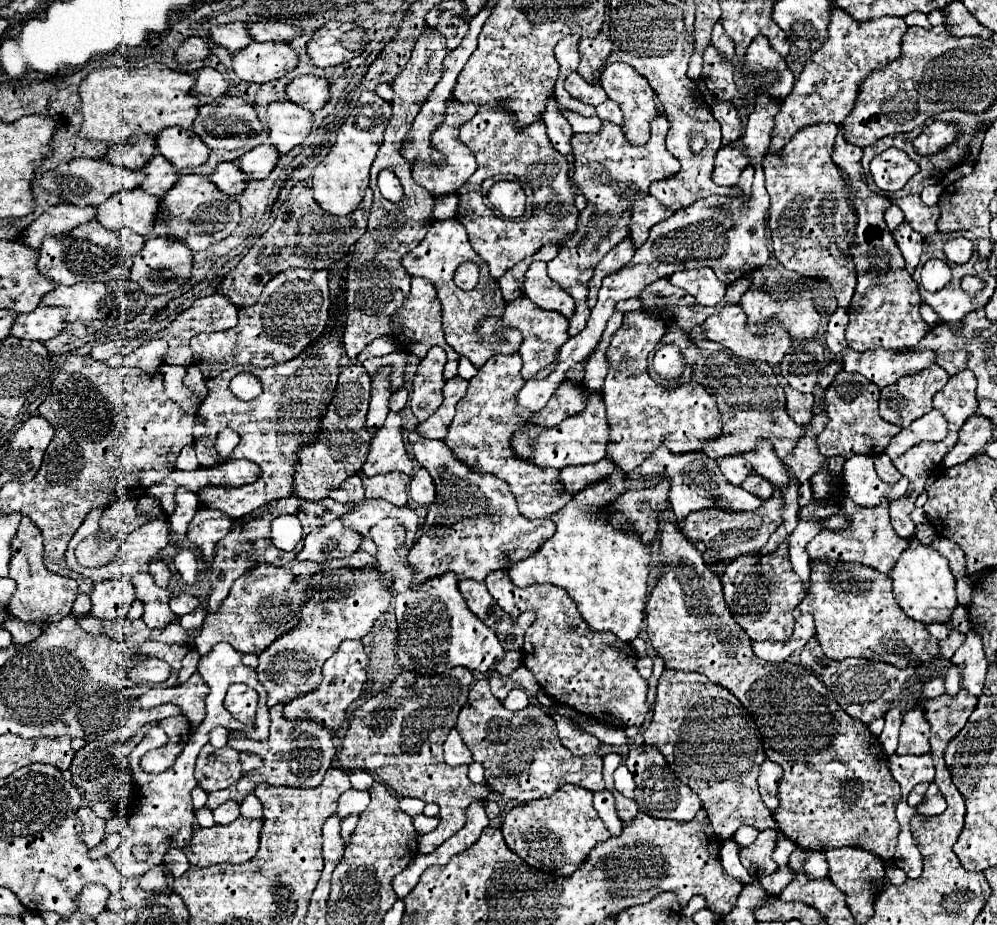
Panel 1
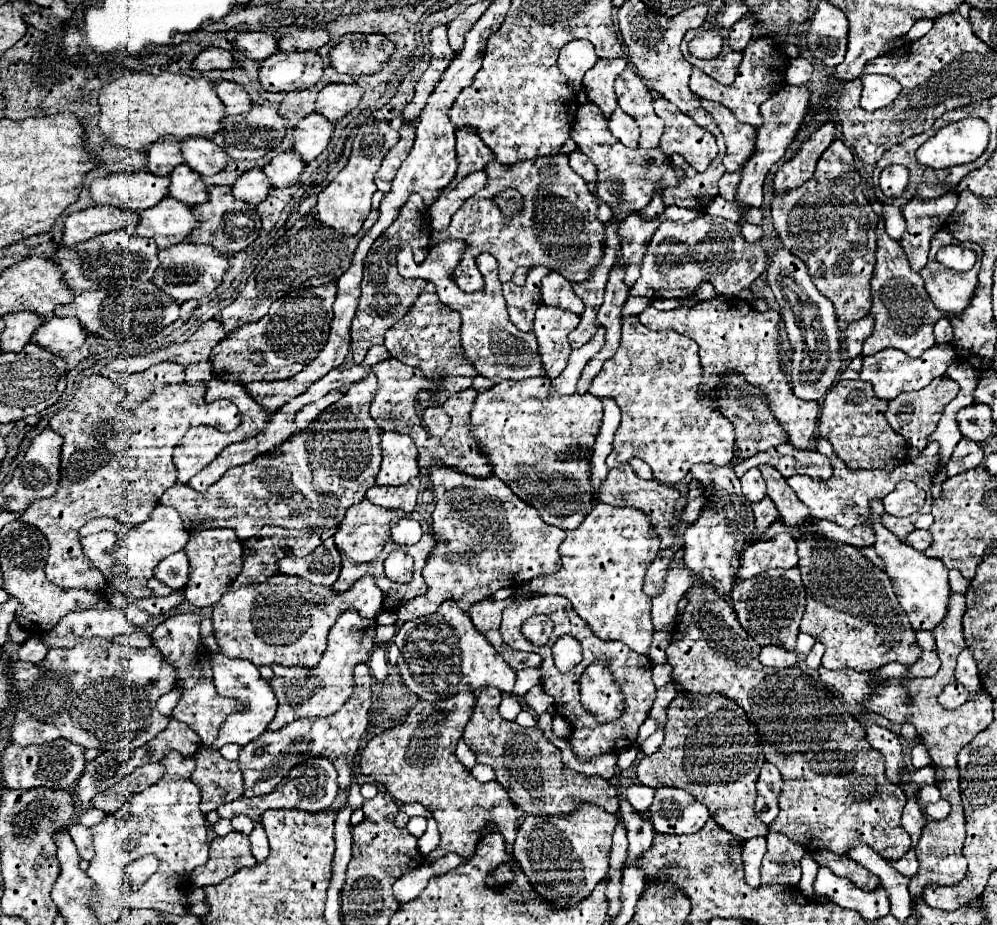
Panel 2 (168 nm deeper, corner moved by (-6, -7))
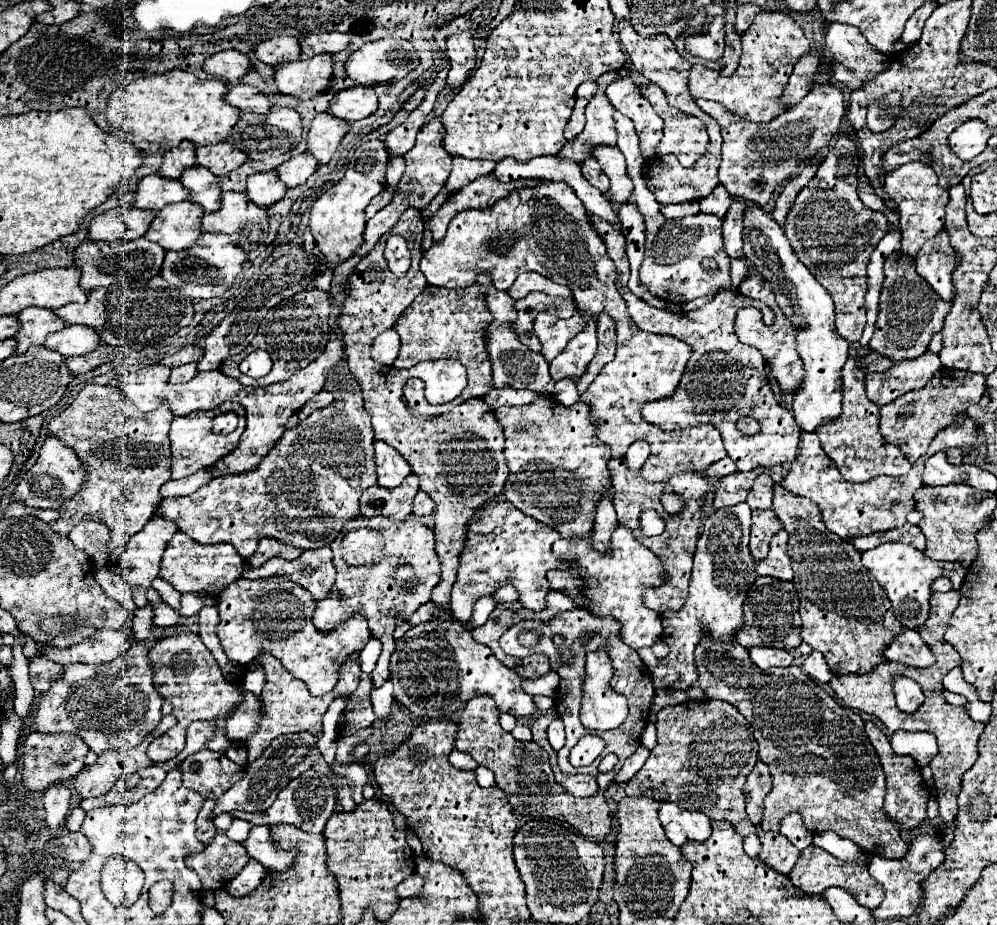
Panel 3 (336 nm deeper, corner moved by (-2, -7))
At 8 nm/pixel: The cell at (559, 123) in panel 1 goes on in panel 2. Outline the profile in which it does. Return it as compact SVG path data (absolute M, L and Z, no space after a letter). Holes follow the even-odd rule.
M580 149L572 151L572 155L568 155L568 159L570 159L570 167L572 167L580 177L584 177L586 181L596 181L596 167L590 163L588 157L582 155Z

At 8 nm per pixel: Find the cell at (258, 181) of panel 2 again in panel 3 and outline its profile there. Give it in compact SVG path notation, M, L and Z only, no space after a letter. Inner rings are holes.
M266 171L266 173L256 173L256 175L248 177L246 195L258 207L268 207L268 205L284 199L286 189L288 187L280 181L276 171Z

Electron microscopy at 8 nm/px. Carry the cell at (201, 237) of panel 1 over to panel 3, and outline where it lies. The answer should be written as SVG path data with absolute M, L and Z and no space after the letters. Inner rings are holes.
M222 193L222 207L204 215L202 231L226 233L236 237L244 251L258 249L268 235L268 213L248 199L244 193Z

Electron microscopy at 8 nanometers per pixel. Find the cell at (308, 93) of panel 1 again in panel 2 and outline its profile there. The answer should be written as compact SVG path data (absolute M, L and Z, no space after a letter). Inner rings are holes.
M328 83L318 91L316 111L334 123L342 119L346 113L350 113L358 105L360 97L362 97L362 89L356 85Z

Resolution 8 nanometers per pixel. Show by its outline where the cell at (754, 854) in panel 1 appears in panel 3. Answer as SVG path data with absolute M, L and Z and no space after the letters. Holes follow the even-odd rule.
M762 829L756 831L760 843L762 843L762 851L760 851L760 859L772 867L774 871L780 871L782 875L788 875L796 863L796 857L800 855L800 849L796 849L786 837L782 837L780 833L766 833Z

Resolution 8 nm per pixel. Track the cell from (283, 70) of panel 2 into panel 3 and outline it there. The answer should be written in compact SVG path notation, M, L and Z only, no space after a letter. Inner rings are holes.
M316 55L296 63L276 67L276 87L284 95L312 99L330 89L334 73L334 55Z

